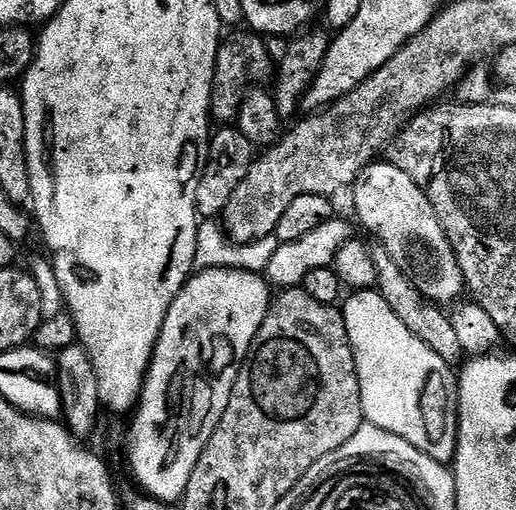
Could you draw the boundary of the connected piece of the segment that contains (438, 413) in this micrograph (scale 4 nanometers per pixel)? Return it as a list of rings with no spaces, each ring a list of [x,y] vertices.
[[[378,290],[356,291],[348,296],[341,310],[355,354],[364,420],[409,441],[413,449],[429,453],[433,461],[450,464],[459,428],[457,383],[450,375],[452,364],[441,361],[425,341],[413,337]]]

